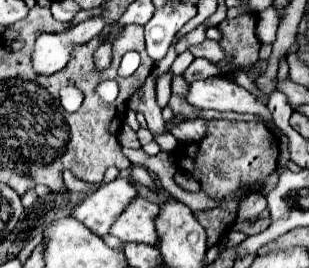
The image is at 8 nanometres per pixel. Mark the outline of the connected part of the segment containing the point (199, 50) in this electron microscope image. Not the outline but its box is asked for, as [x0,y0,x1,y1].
[190,39,222,61]

